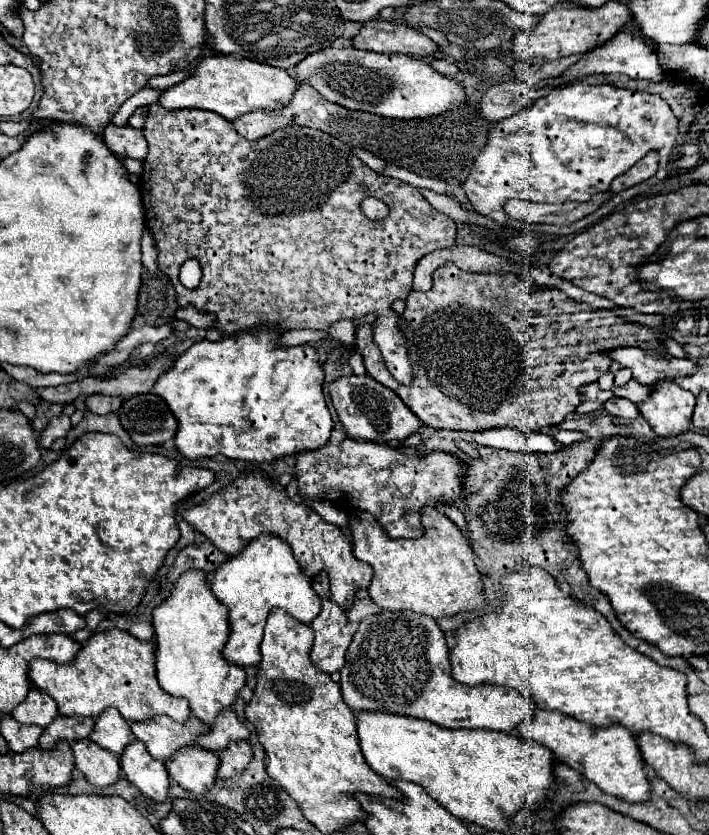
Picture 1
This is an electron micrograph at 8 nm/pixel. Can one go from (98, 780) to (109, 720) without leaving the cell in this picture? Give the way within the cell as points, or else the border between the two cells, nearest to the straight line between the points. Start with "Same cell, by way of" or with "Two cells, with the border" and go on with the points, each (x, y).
Two cells, with the border (89, 737), (89, 740), (92, 740), (95, 744), (106, 748), (120, 757)

